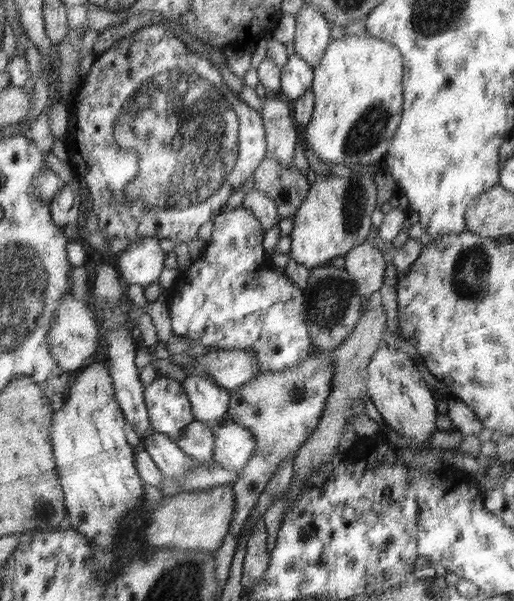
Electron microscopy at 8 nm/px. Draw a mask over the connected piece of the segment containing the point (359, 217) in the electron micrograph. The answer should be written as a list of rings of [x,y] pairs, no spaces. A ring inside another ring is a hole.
[[[357,167],[352,170],[353,174],[349,177],[335,176],[333,173],[329,173],[329,176],[317,176],[301,209],[293,219],[294,228],[289,235],[292,241],[290,257],[309,270],[332,263],[336,257],[345,257],[345,254],[365,243],[366,237],[371,233],[371,215],[377,209],[377,187],[368,173],[357,173],[360,170]]]

